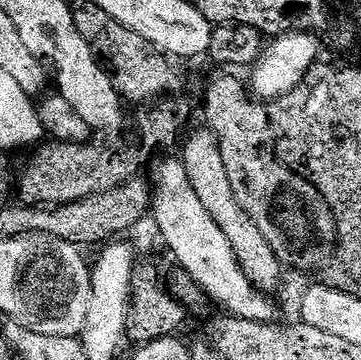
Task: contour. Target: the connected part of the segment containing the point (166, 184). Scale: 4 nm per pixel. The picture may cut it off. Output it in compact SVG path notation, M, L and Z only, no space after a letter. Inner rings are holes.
M181 158L162 159L154 167L154 179L152 178L152 220L158 226L158 231L162 234L162 239L166 242L166 247L178 258L177 266L181 270L188 272L194 281L201 285L203 291L211 300L214 299L223 307L227 316L235 319L247 319L248 321L258 321L260 323L271 322L275 318L274 307L270 304L269 294L257 291L244 277L240 269L240 263L236 261L236 255L232 253L232 247L228 245L228 239L224 237L216 221L212 221L212 213L204 209L200 197L192 189L192 181L188 181L188 173L184 173L184 165Z

